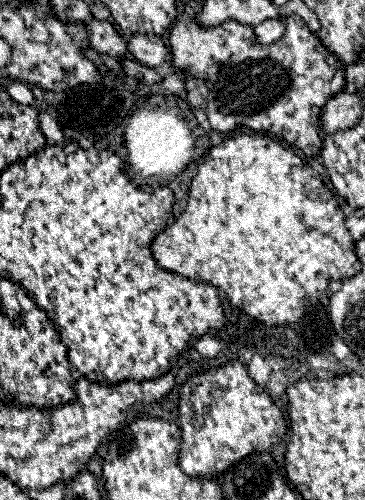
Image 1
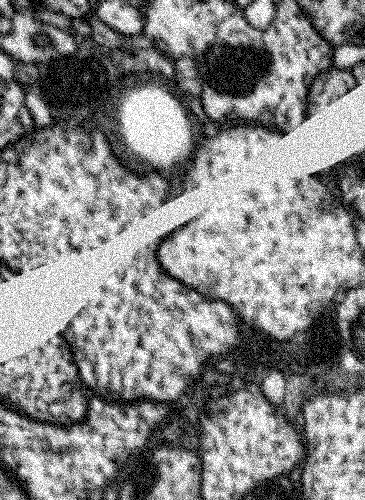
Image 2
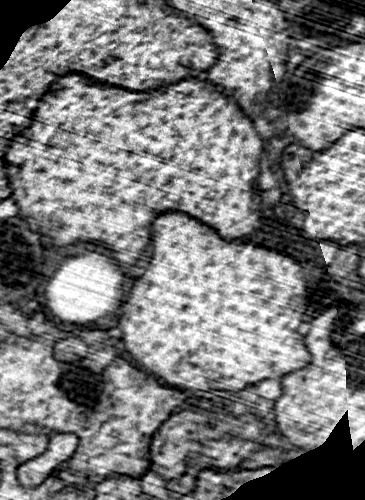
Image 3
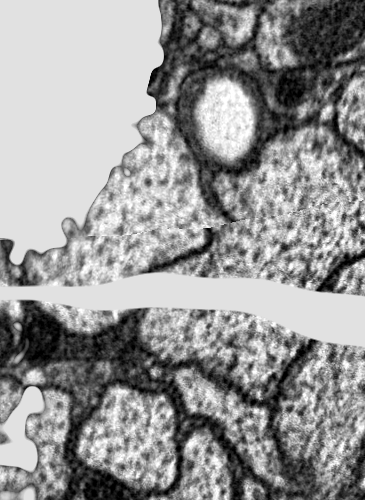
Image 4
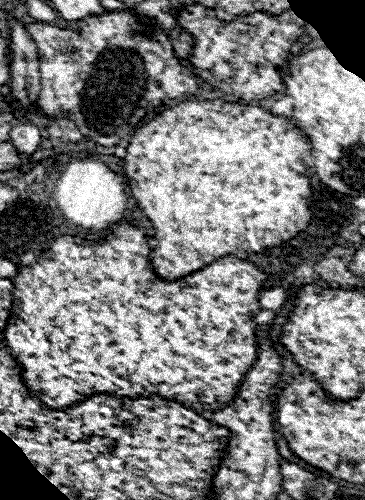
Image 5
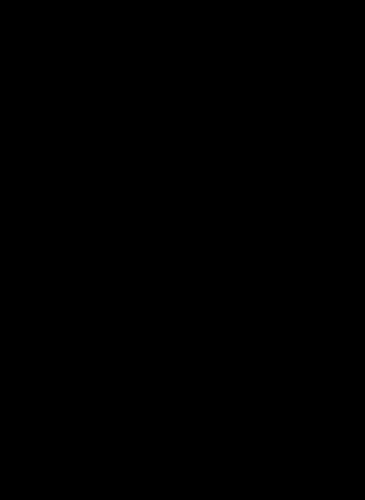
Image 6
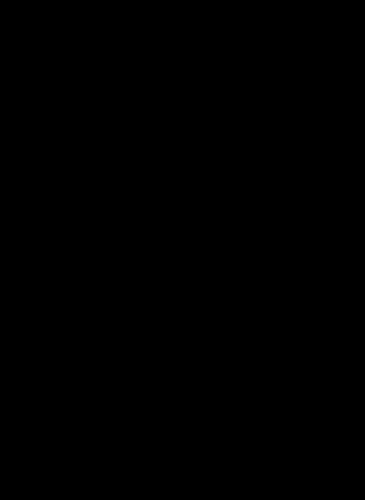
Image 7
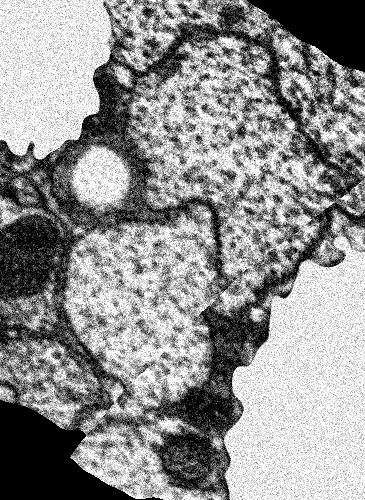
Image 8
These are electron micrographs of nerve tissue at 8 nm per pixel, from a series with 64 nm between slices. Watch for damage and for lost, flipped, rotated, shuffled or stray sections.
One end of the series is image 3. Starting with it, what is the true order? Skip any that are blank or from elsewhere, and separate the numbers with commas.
3, 2, 1, 5, 8, 4

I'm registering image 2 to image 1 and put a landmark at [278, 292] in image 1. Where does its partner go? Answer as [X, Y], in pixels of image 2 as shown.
[286, 305]

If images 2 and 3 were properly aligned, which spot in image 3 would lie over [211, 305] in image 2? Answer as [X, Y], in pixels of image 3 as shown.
[219, 225]

